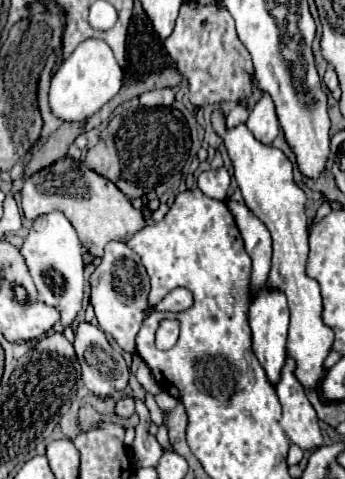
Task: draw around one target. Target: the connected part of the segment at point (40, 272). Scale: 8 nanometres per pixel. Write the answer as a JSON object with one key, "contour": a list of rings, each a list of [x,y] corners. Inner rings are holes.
{"contour":[[[50,212],[36,218],[20,252],[26,258],[30,274],[38,288],[38,298],[60,312],[60,322],[56,322],[54,332],[64,332],[66,328],[72,328],[84,300],[84,262],[82,244],[68,218],[62,212]]]}

